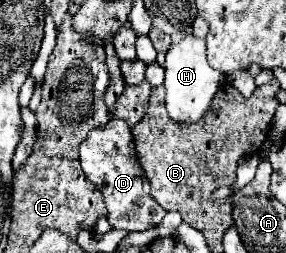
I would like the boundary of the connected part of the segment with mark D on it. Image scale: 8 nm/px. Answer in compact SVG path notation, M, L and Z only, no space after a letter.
M112 118L104 128L96 128L88 134L88 138L80 144L80 164L88 180L104 194L104 202L108 208L106 220L112 228L120 228L126 232L144 232L156 228L166 210L152 200L146 184L144 170L138 162L138 154L134 148L134 136L126 120Z

